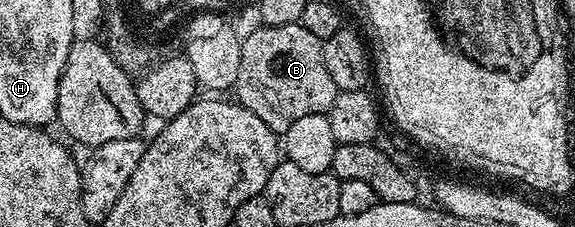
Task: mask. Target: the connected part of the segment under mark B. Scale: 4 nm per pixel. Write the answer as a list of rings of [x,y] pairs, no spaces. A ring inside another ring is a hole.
[[[298,22],[280,26],[260,25],[258,29],[241,42],[241,68],[237,68],[237,80],[233,87],[234,97],[239,105],[249,108],[253,116],[265,120],[265,124],[269,124],[269,128],[276,132],[287,131],[295,120],[303,116],[326,115],[333,108],[333,100],[340,90],[333,84],[333,76],[329,76],[329,68],[325,68],[321,39],[313,36],[309,28]]]

